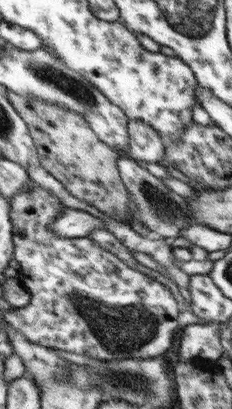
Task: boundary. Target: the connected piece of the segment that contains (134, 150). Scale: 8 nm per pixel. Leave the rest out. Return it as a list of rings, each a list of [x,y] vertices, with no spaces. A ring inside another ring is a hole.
[[[128,119],[129,149],[127,155],[134,161],[158,163],[165,159],[165,148],[161,136],[151,126],[145,126],[141,120]]]

